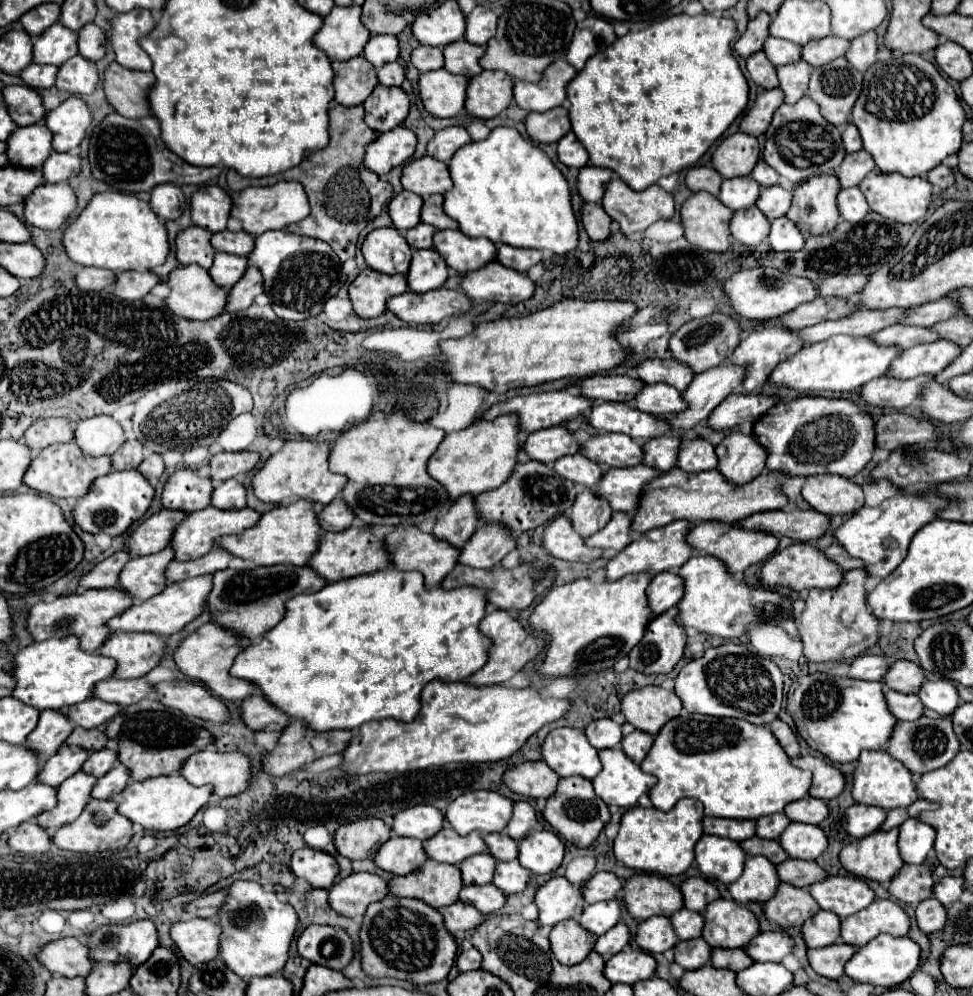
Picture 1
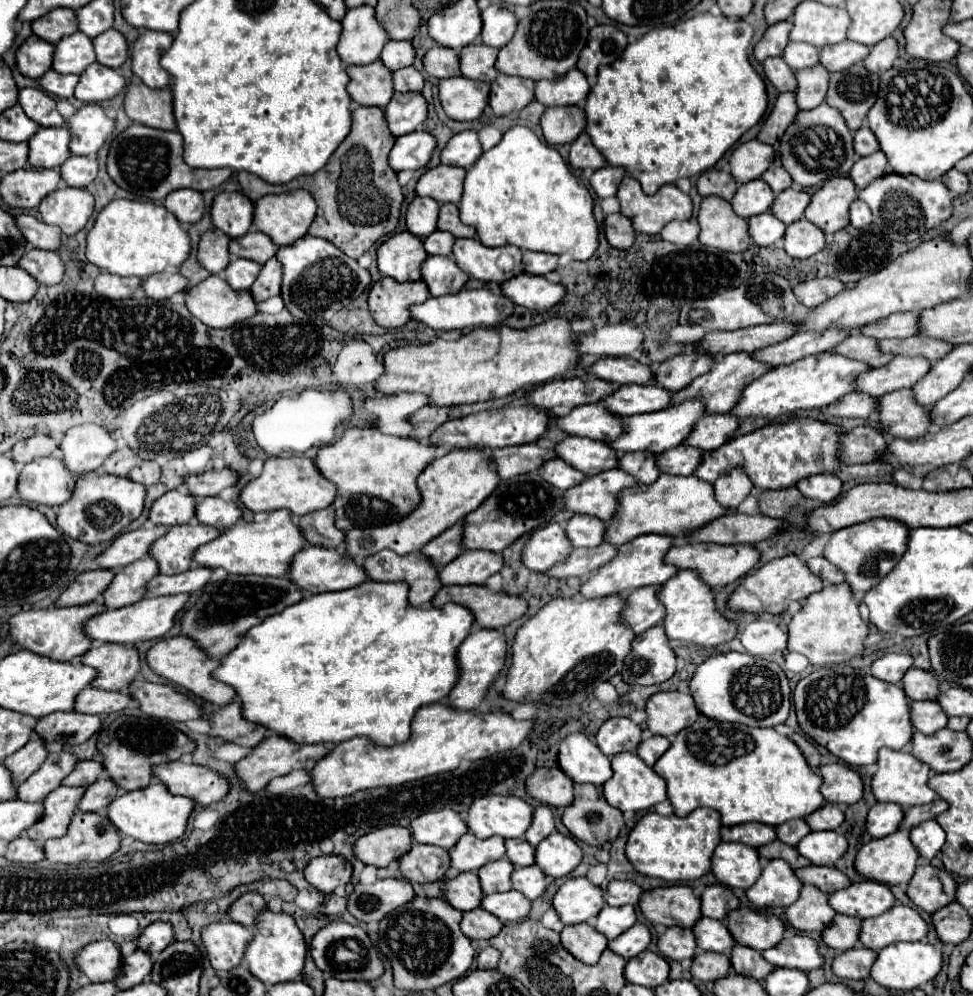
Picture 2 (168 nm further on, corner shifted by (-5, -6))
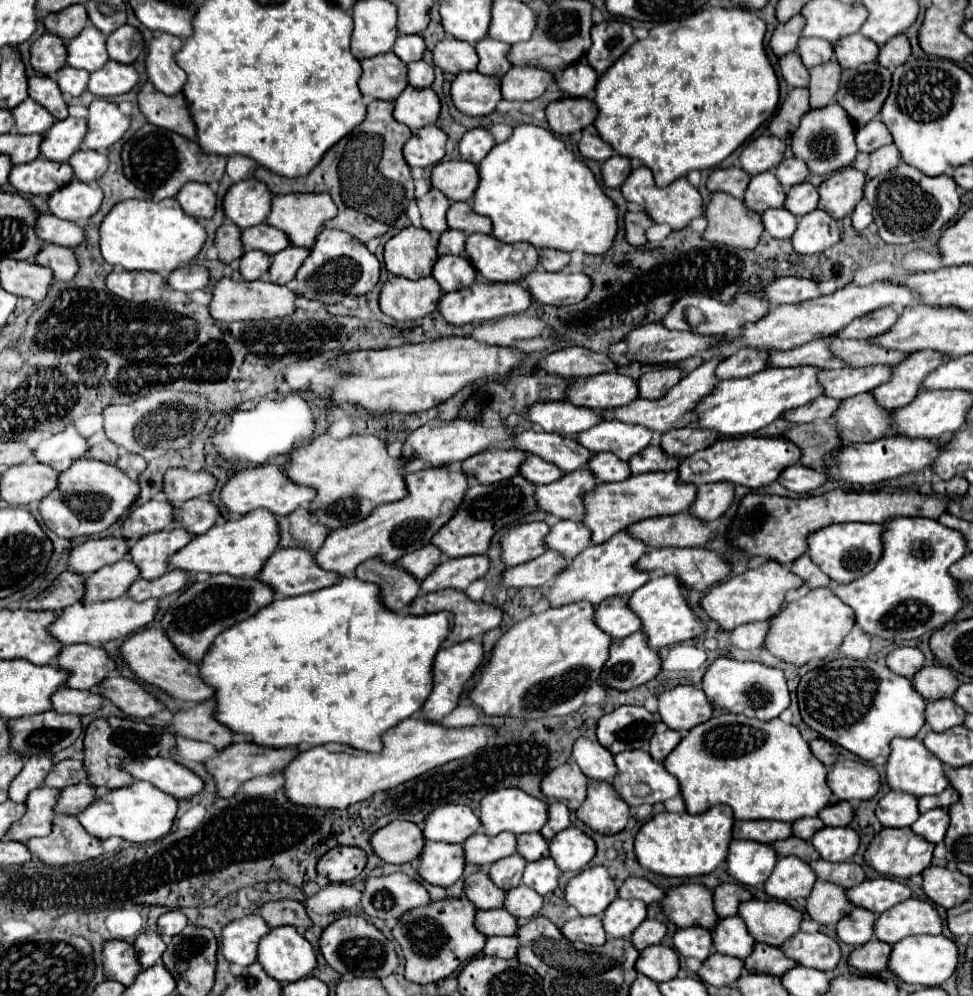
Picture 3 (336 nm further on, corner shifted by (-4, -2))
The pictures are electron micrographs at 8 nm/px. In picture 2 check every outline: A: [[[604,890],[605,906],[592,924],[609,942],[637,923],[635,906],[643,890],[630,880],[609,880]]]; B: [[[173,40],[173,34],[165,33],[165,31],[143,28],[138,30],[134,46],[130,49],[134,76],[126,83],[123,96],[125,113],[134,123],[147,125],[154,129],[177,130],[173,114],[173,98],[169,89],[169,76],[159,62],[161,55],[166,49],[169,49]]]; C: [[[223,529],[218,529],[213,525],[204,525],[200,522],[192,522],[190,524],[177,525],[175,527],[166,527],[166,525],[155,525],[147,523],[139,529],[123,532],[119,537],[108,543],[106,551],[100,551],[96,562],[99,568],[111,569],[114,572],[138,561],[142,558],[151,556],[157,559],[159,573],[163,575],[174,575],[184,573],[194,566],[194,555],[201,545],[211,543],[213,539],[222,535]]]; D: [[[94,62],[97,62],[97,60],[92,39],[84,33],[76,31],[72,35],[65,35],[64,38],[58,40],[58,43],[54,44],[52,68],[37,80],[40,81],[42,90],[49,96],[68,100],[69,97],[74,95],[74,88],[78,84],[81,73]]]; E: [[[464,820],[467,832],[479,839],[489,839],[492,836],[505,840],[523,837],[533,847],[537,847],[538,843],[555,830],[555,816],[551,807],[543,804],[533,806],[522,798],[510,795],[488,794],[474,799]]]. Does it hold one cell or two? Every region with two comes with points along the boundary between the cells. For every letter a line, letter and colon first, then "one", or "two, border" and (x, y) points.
A: two, border (605, 905), (632, 904), (634, 906)
B: two, border (134, 76), (136, 75), (152, 88), (168, 88)
C: two, border (169, 527), (150, 547), (150, 555)
D: two, border (50, 68), (61, 73), (75, 73), (79, 75)
E: two, border (535, 806), (530, 821), (523, 836)

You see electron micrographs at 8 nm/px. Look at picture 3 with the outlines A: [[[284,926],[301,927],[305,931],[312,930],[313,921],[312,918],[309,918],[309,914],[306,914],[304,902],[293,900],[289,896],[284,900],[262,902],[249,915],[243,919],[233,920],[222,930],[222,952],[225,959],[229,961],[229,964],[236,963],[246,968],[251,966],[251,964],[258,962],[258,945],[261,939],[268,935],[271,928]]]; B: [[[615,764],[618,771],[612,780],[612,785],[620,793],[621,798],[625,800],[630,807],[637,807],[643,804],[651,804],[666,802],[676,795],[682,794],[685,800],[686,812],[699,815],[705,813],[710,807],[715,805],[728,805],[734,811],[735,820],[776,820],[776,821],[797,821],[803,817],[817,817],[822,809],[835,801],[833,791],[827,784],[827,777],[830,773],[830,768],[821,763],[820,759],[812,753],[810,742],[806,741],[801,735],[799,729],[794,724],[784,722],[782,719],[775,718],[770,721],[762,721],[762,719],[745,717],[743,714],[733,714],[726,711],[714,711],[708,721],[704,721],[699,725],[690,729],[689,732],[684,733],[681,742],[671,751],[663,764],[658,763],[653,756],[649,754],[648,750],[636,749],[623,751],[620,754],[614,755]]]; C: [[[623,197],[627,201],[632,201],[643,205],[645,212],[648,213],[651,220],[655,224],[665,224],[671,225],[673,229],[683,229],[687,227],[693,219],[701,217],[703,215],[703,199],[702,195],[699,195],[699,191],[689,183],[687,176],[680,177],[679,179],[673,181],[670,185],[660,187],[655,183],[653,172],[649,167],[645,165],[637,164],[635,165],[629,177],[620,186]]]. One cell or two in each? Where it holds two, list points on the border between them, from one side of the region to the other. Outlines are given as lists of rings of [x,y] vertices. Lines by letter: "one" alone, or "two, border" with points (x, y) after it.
A: two, border (251, 912), (257, 913), (272, 927)
B: two, border (661, 764), (678, 781), (681, 793)
C: one

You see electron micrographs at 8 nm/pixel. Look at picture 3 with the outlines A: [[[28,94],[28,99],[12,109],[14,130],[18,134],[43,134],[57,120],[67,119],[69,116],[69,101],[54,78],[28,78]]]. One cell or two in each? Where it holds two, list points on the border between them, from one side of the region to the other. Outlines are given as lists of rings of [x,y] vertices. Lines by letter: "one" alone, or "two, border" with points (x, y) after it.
A: two, border (29, 98), (44, 106), (57, 119)

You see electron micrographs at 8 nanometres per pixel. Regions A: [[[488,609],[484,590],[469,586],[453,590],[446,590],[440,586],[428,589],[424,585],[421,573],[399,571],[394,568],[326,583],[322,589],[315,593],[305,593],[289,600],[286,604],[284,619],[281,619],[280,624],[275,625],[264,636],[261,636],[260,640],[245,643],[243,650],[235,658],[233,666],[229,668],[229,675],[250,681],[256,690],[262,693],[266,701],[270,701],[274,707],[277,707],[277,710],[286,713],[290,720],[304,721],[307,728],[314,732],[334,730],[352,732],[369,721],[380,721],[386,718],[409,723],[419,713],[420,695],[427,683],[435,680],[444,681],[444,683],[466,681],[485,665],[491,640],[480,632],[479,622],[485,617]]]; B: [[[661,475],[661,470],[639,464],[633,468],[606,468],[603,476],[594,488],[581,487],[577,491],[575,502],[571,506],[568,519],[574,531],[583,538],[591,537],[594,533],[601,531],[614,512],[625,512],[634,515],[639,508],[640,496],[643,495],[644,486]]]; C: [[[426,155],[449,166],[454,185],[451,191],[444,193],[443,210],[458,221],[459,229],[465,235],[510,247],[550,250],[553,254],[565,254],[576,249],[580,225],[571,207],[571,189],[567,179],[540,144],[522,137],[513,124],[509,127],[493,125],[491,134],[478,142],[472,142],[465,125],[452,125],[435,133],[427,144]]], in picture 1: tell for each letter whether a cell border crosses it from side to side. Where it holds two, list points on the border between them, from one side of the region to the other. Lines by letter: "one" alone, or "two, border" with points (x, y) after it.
A: one
B: two, border (592, 489), (596, 496), (608, 503), (613, 512)
C: two, border (471, 142), (468, 142), (459, 149), (447, 163)

